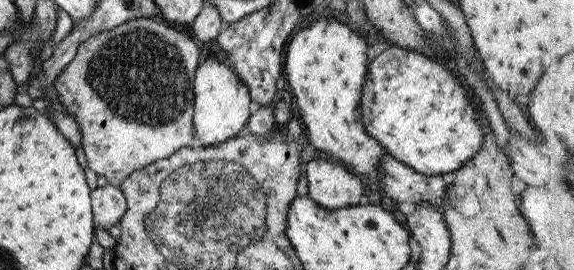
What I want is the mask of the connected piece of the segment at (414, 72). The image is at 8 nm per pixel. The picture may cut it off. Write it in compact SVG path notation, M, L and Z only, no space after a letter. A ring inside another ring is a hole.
M399 46L383 49L377 56L369 60L367 65L366 77L362 86L362 91L359 99L359 113L361 123L365 128L367 135L375 139L377 143L385 150L386 154L391 155L395 160L409 166L415 172L425 176L444 176L459 170L465 161L468 161L475 153L479 152L479 148L483 146L483 133L481 133L481 125L479 125L479 116L476 108L471 104L471 95L466 95L468 88L465 86L461 77L455 77L451 73L449 67L445 67L441 62L430 58L428 55L418 53L409 48L401 48Z

